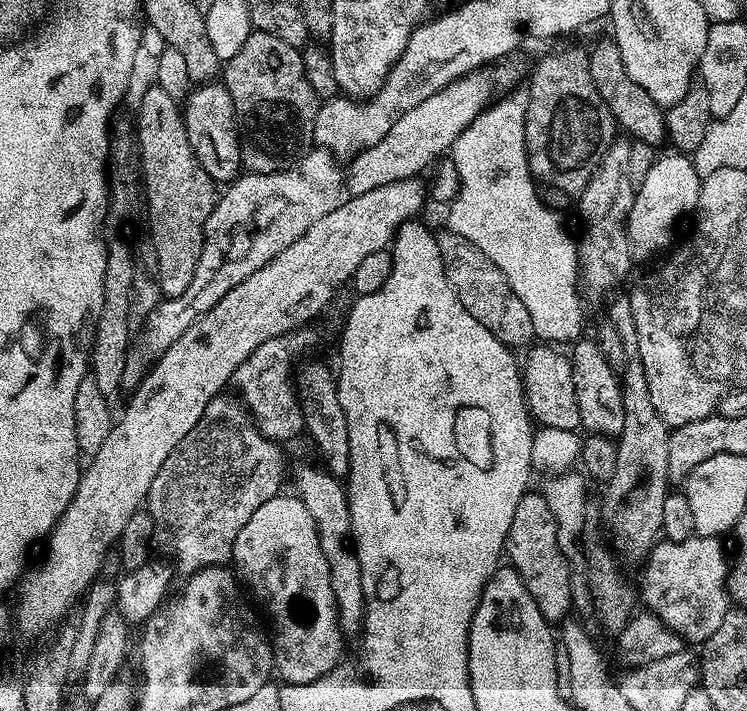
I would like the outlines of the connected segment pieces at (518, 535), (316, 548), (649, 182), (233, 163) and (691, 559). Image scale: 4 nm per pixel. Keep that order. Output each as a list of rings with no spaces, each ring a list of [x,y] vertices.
[[[529,490],[524,493],[523,498],[518,502],[518,510],[514,510],[514,522],[510,522],[508,537],[504,543],[506,549],[506,560],[511,567],[522,578],[526,590],[538,602],[538,610],[546,617],[549,622],[563,621],[567,612],[573,611],[572,606],[572,574],[568,559],[562,554],[558,546],[558,534],[556,533],[556,519],[550,512],[550,506],[546,504],[546,498],[539,491]]]
[[[281,494],[270,498],[270,502],[262,502],[262,506],[250,514],[246,526],[238,530],[231,563],[236,564],[235,571],[243,587],[247,591],[249,588],[268,607],[268,616],[276,627],[276,633],[270,636],[275,675],[280,675],[284,684],[309,684],[336,669],[346,640],[340,631],[334,590],[330,590],[330,566],[326,566],[326,554],[322,554],[314,518],[310,518],[300,497]]]
[[[676,150],[669,153],[669,156],[657,155],[632,198],[628,215],[628,237],[637,253],[662,251],[671,242],[672,235],[676,232],[676,223],[687,212],[689,215],[696,211],[702,183],[700,169],[691,155]]]
[[[218,82],[197,85],[186,98],[182,115],[191,149],[202,168],[218,184],[234,180],[240,172],[239,135],[233,114],[233,99],[230,98],[227,88]]]
[[[691,536],[686,542],[670,542],[661,539],[653,544],[652,551],[648,553],[644,568],[644,592],[642,588],[642,600],[646,603],[647,611],[652,612],[670,630],[674,630],[680,636],[681,641],[693,640],[696,646],[703,645],[705,640],[722,626],[722,618],[726,618],[730,607],[728,595],[728,574],[730,571],[730,556],[724,553],[721,537]]]

